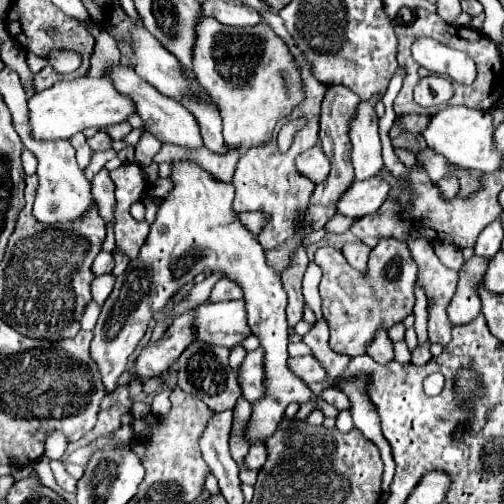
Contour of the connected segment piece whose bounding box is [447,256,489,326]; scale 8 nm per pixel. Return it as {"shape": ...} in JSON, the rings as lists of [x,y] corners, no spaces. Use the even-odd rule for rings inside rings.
{"shape":[[[473,256],[459,270],[457,292],[447,306],[447,316],[455,326],[469,322],[473,316],[477,316],[481,312],[479,286],[483,284],[487,264],[489,264],[489,260]]]}

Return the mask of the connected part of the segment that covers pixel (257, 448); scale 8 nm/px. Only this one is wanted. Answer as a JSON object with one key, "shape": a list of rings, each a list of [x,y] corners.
{"shape":[[[253,440],[253,442],[251,442],[251,448],[249,448],[247,456],[245,456],[245,466],[247,466],[249,470],[259,470],[259,468],[265,464],[265,460],[267,460],[265,442]]]}

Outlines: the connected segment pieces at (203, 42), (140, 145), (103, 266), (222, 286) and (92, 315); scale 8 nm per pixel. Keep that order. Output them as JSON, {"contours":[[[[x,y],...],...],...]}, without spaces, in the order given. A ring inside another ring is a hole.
{"contours":[[[[201,16],[195,24],[193,72],[207,88],[223,118],[223,138],[229,148],[251,148],[271,138],[275,124],[289,116],[303,102],[301,68],[295,62],[285,40],[281,40],[267,24],[251,28],[233,28],[219,24],[211,16]],[[287,76],[295,86],[289,88]]],[[[144,130],[141,139],[135,146],[135,162],[141,166],[148,166],[153,162],[153,157],[161,148],[161,142],[151,133]]],[[[99,252],[95,262],[93,262],[93,274],[95,276],[103,276],[103,274],[109,274],[114,268],[113,254],[107,254],[107,252]]],[[[222,278],[215,284],[209,300],[211,302],[223,302],[223,300],[237,300],[243,298],[243,290],[239,288],[239,284],[233,284],[233,280]]],[[[91,300],[85,310],[83,310],[83,316],[81,316],[81,328],[83,330],[93,330],[95,324],[97,324],[97,318],[99,318],[99,304],[95,300]]]]}

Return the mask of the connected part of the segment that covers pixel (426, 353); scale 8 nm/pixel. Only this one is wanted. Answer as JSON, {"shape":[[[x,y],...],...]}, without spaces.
{"shape":[[[427,340],[423,345],[418,345],[411,353],[411,363],[423,367],[432,358],[430,346],[430,340]]]}

